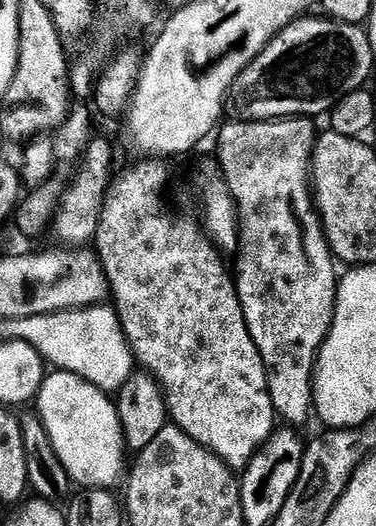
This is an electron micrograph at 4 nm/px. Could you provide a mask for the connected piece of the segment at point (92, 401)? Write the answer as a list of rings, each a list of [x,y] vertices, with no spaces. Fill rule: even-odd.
[[[60,369],[46,374],[45,383],[37,394],[35,408],[41,414],[40,426],[43,428],[48,443],[53,446],[53,451],[59,457],[63,469],[68,473],[74,484],[85,489],[113,489],[116,483],[126,478],[127,463],[125,467],[125,434],[121,428],[121,418],[117,412],[116,402],[106,392],[91,385],[78,375]]]

